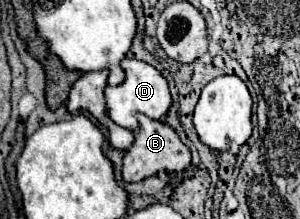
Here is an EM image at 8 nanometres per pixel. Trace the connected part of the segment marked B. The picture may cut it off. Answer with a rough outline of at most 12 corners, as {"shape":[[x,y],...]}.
{"shape":[[139,115],[123,153],[123,181],[191,165],[187,145],[163,121]]}

